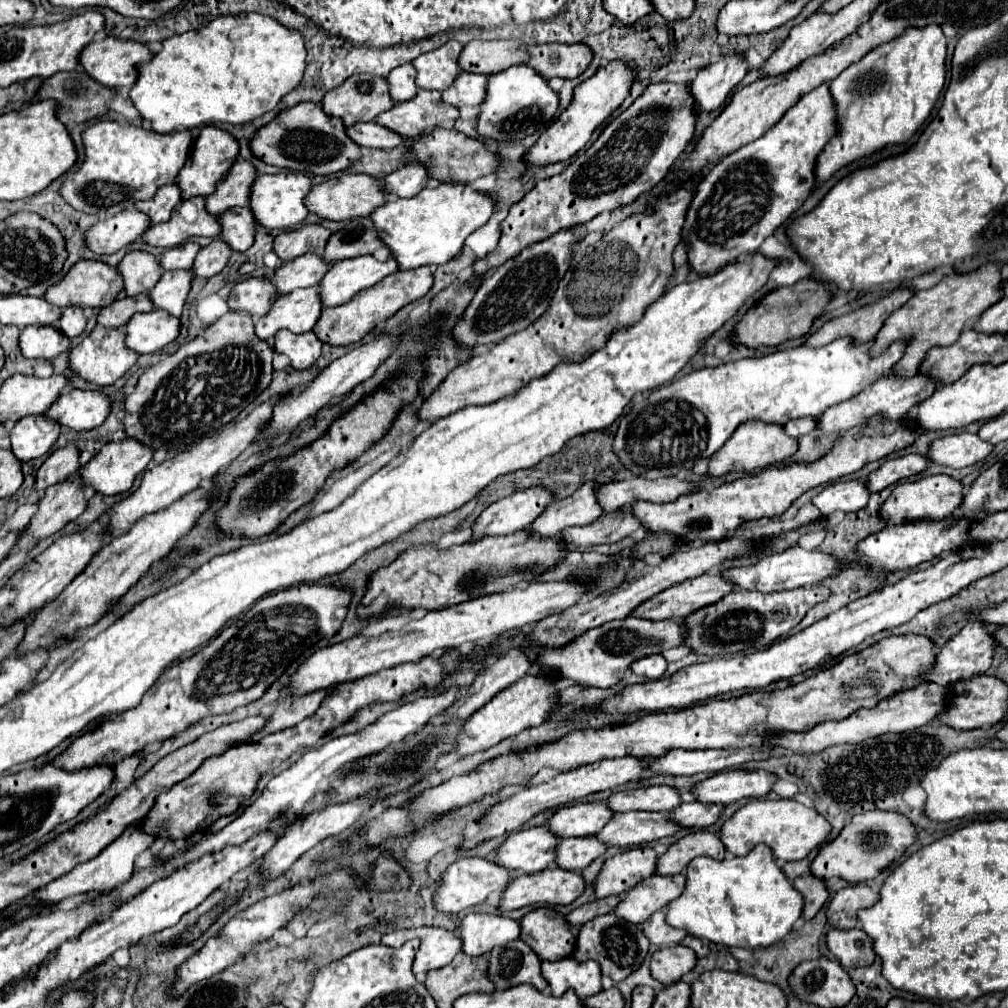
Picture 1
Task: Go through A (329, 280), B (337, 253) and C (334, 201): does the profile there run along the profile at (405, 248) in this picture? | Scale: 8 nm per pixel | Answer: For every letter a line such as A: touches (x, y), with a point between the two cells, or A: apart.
A: touches (395, 262)
B: touches (374, 228)
C: touches (379, 206)

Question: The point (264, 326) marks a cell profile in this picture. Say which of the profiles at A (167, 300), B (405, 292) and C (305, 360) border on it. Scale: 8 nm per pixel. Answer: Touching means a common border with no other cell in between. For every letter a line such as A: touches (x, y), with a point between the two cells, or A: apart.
A: apart
B: touches (317, 318)
C: touches (291, 331)

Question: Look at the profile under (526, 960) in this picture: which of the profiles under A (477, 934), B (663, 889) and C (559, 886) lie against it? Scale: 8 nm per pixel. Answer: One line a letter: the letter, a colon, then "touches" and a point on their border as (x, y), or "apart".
A: touches (502, 944)
B: apart
C: apart

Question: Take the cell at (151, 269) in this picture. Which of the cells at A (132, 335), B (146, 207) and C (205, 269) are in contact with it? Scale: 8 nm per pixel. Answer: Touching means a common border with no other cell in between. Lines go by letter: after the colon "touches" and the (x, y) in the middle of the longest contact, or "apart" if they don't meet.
A: apart
B: apart
C: apart

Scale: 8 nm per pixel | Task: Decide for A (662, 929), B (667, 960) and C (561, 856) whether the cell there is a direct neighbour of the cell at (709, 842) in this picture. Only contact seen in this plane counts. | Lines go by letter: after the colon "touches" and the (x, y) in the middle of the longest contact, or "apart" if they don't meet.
A: apart
B: apart
C: apart

